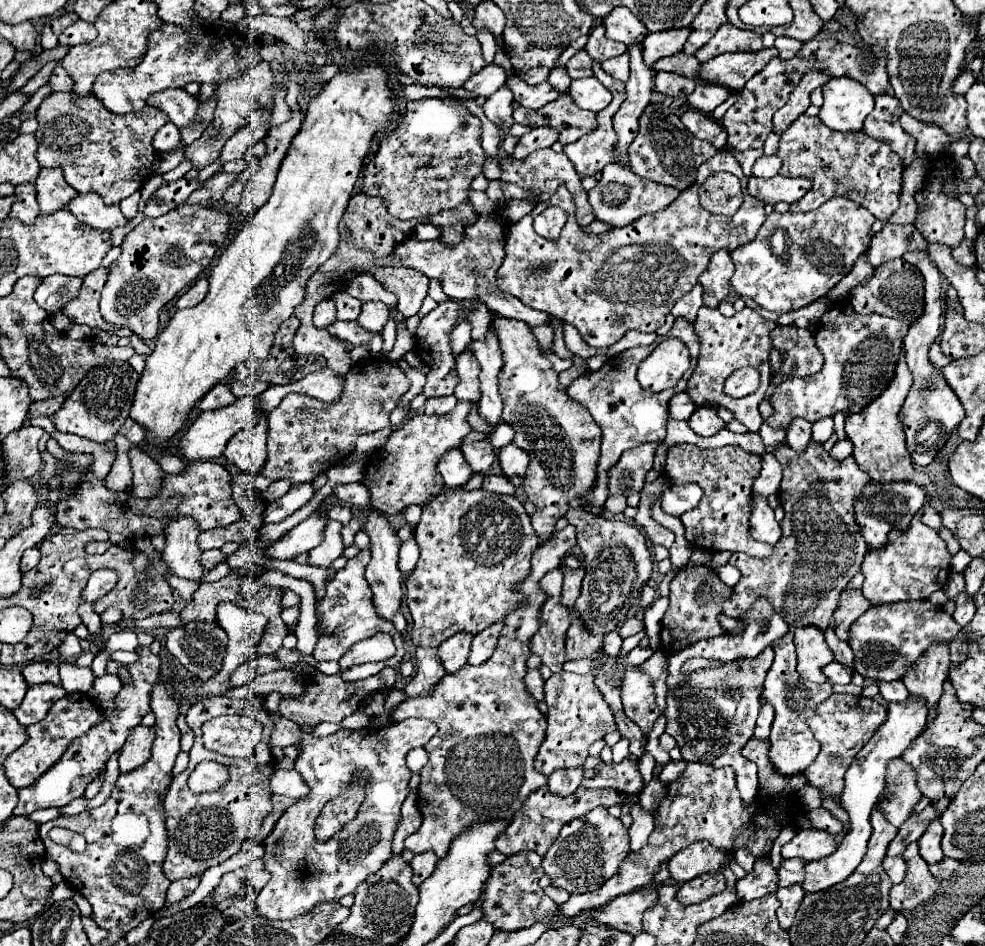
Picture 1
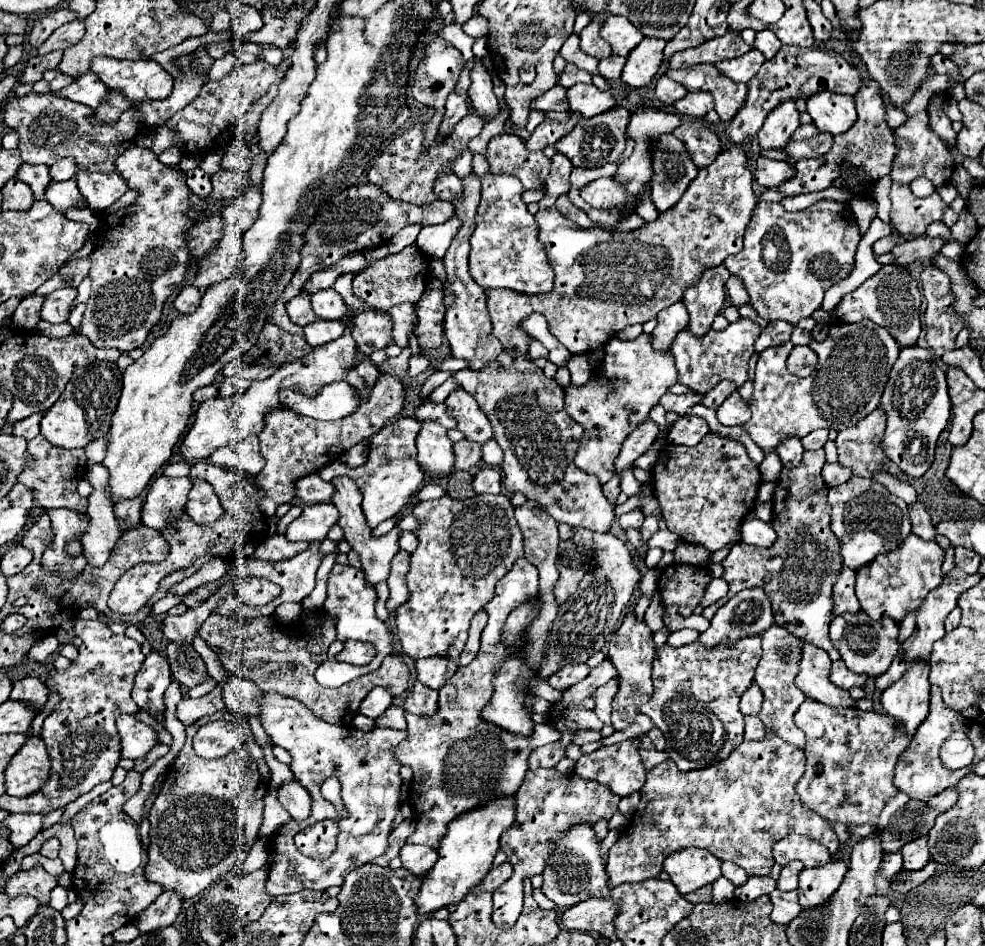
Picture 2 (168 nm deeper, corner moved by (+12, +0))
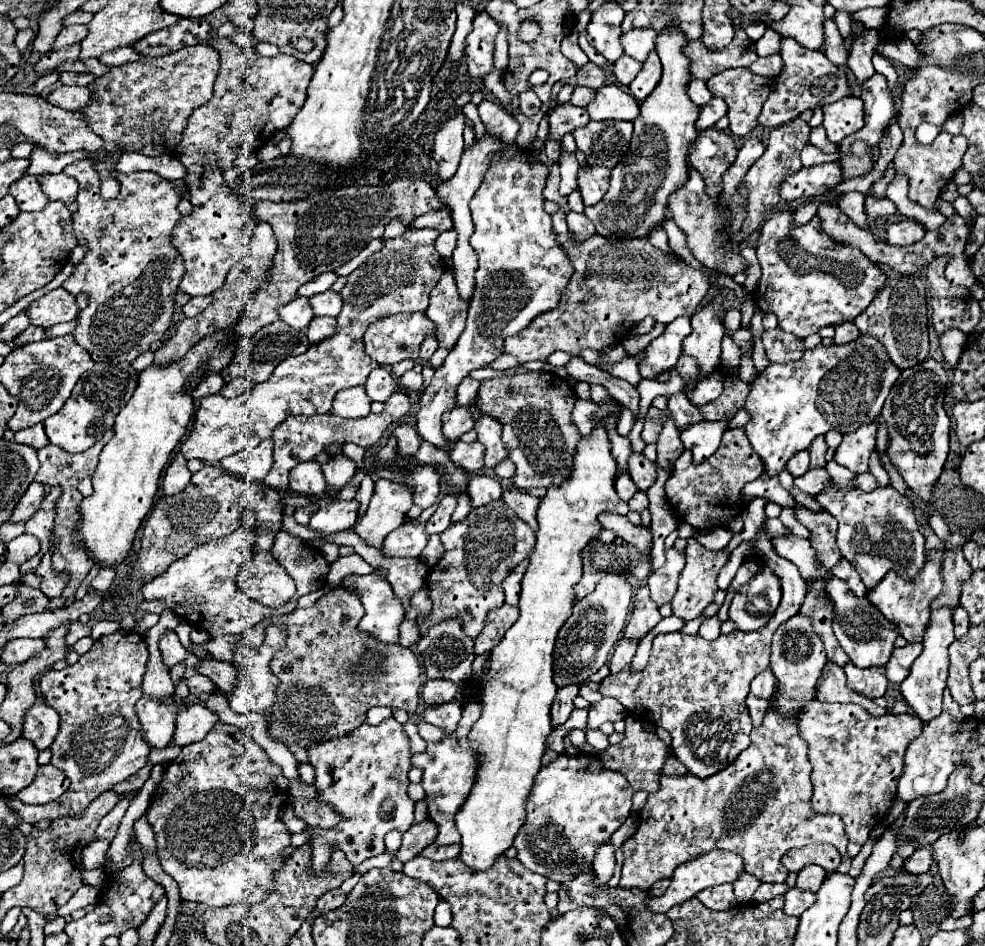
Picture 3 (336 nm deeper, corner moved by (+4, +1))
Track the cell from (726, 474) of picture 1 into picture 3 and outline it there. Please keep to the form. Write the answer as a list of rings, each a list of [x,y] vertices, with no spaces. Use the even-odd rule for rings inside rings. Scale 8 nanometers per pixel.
[[[726,429],[720,447],[716,453],[702,461],[694,463],[692,453],[686,449],[676,459],[672,473],[666,481],[666,499],[678,511],[678,515],[690,523],[696,531],[704,531],[710,527],[724,527],[730,519],[734,519],[744,509],[742,489],[748,481],[754,481],[764,471],[762,459],[752,451],[752,445],[746,439],[744,429]]]

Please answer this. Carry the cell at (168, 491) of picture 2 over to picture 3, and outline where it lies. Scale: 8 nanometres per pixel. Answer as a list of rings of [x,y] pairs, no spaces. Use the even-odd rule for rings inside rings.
[[[178,453],[174,457],[174,461],[170,463],[170,467],[166,469],[164,479],[162,479],[164,497],[170,497],[170,495],[176,495],[178,491],[182,491],[190,483],[190,477],[192,477],[192,473],[186,467],[186,459]]]

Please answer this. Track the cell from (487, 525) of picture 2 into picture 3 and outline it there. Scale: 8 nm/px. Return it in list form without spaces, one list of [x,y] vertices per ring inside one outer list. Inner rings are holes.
[[[496,499],[488,505],[474,507],[466,519],[452,523],[440,533],[440,541],[444,545],[444,555],[426,577],[432,609],[428,615],[416,617],[420,637],[446,619],[460,619],[462,631],[470,639],[476,639],[484,629],[486,615],[504,603],[502,581],[518,563],[530,557],[536,537],[504,499]]]

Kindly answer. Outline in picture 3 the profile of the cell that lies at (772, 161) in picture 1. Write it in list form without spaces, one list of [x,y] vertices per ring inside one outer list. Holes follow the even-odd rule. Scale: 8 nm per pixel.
[[[838,163],[802,167],[800,171],[784,179],[784,183],[780,183],[780,197],[784,201],[812,199],[812,197],[824,195],[830,187],[838,185],[840,181],[842,181],[842,173]]]

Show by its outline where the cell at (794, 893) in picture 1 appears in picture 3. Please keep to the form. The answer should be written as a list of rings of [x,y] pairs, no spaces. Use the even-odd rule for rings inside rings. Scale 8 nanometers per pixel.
[[[788,889],[784,893],[784,911],[788,915],[794,915],[794,917],[800,917],[814,901],[816,901],[816,895],[810,893],[810,891],[802,891],[802,889]]]

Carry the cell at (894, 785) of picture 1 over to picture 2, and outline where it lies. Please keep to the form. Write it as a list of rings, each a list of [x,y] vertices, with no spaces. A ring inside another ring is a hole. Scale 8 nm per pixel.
[[[812,698],[800,704],[794,722],[806,734],[806,772],[796,784],[800,802],[830,822],[876,826],[884,804],[898,792],[892,784],[894,766],[912,736],[904,736],[888,714],[832,708]]]

